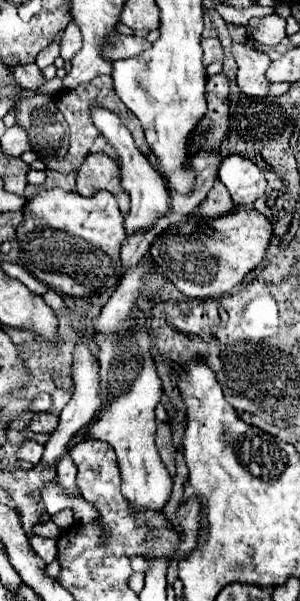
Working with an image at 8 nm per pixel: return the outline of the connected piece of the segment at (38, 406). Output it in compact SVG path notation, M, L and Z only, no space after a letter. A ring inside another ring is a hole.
M39 392L39 394L31 400L27 412L47 412L47 410L51 410L51 407L51 396L49 396L47 392Z

